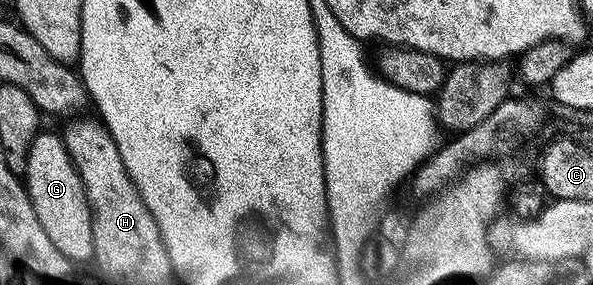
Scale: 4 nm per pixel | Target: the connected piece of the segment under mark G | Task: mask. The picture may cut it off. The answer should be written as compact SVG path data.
M42 131L32 143L28 151L24 184L36 216L45 234L52 239L53 246L71 263L89 262L94 255L90 200L86 198L86 189L82 186L76 167L70 162L66 144L57 132Z

